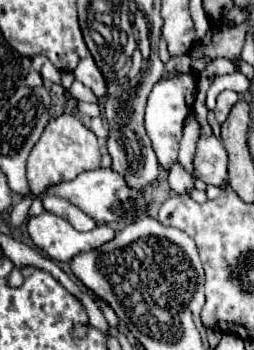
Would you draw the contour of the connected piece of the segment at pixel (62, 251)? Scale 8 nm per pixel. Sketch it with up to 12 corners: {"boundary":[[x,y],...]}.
{"boundary":[[52,213],[30,217],[34,245],[58,263],[112,241],[98,225],[76,231]]}

